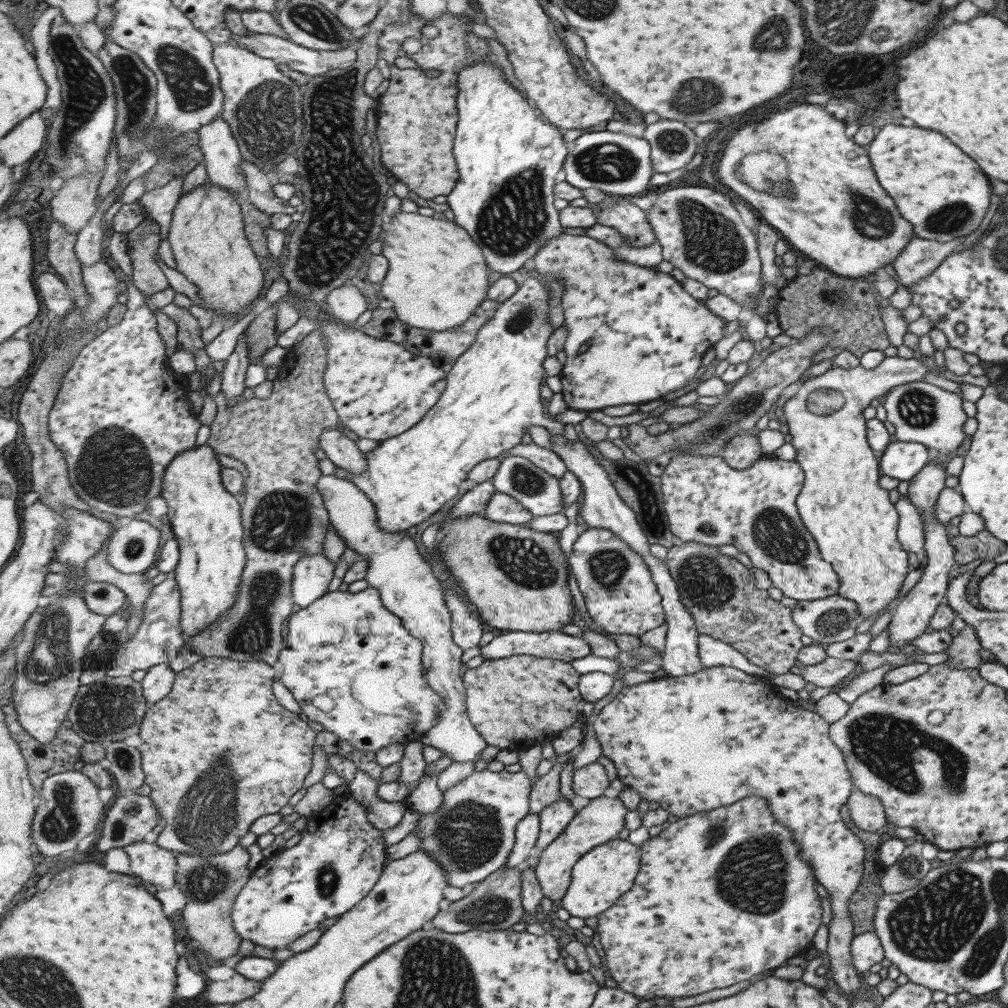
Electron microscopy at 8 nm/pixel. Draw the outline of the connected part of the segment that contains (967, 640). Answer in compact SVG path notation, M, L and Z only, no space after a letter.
M965 625L963 630L955 635L944 652L948 656L946 664L952 668L976 668L983 660L977 655L980 644L972 626Z

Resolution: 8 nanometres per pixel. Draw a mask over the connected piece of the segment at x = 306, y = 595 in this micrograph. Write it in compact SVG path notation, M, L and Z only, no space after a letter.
M325 554L303 556L297 561L294 570L294 602L301 609L307 608L330 591L336 566Z

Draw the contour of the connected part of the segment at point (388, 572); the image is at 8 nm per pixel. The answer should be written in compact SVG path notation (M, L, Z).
M334 475L323 476L319 479L318 488L337 536L343 538L346 548L353 548L359 556L367 556L370 569L366 579L369 584L380 590L385 606L403 620L407 630L423 641L422 661L426 668L426 679L431 688L444 698L444 705L438 710L436 725L420 741L445 752L445 757L452 759L453 763L479 761L488 742L475 728L468 714L468 694L462 677L464 650L454 641L453 617L443 586L435 577L434 570L431 570L431 563L419 551L415 540L404 535L404 531L386 532L380 527L373 501L353 480Z

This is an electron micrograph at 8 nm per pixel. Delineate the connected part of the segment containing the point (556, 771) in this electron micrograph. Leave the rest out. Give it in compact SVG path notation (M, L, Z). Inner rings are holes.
M576 750L563 754L563 756L555 756L553 766L549 773L538 778L533 783L532 793L530 796L530 813L540 814L545 808L549 808L554 802L562 797L561 777L564 766L573 759L577 754Z

